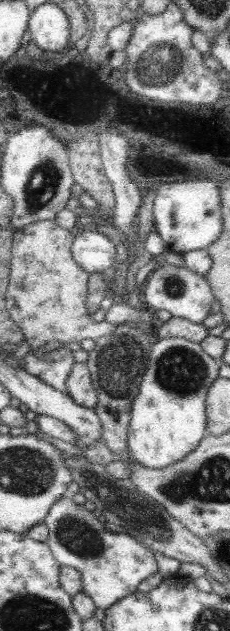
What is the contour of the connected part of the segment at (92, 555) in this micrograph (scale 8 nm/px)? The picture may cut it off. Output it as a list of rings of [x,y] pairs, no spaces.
[[[62,495],[50,507],[43,524],[48,531],[46,545],[60,566],[78,571],[82,593],[102,611],[131,595],[137,585],[157,572],[152,550],[126,534],[112,532],[104,526],[104,519],[96,518],[84,508],[72,502],[69,495]]]

